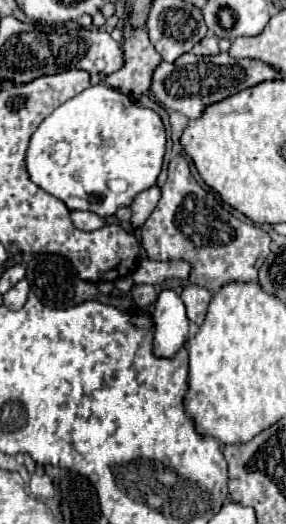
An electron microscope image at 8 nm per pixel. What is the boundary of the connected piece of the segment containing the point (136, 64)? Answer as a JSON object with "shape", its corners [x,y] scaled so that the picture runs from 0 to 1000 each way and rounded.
{"shape":[[[503,52],[455,59],[427,90],[434,90],[434,132],[378,143],[378,158],[420,177],[483,189],[524,170],[531,139],[559,124],[566,109],[524,82]]]}

